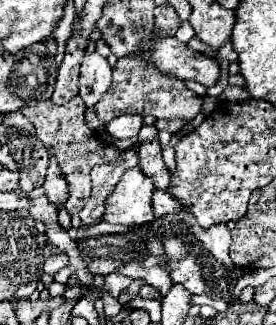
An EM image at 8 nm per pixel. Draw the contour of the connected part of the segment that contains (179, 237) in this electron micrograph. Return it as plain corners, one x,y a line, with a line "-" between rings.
181,210
177,216
167,216
165,222
153,226
159,232
165,232
165,256
173,266
173,282
183,284
191,294
205,294
213,300
229,302
237,284
235,264
229,258
231,232
225,224
215,224
213,228
201,228
191,212

